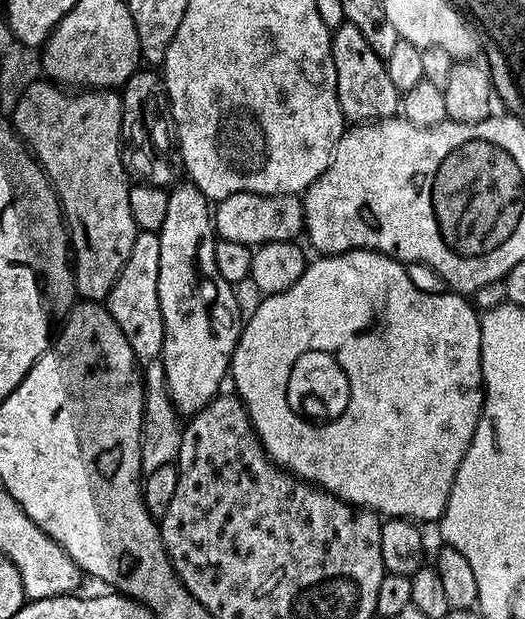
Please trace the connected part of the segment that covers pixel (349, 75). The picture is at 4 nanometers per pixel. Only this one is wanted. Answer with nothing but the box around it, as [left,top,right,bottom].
[332,23,399,123]

